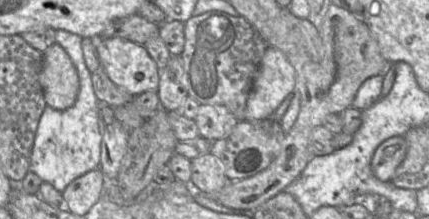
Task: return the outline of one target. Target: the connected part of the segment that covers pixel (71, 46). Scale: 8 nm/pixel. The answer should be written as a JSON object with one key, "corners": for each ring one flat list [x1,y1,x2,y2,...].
{"corners":[[56,30,56,42,73,62,79,76,80,89,75,104,63,111,46,106,40,118,31,154,30,170,43,182,50,183,61,193,76,178,100,167,101,141,99,108,82,50,80,36,65,30]]}

